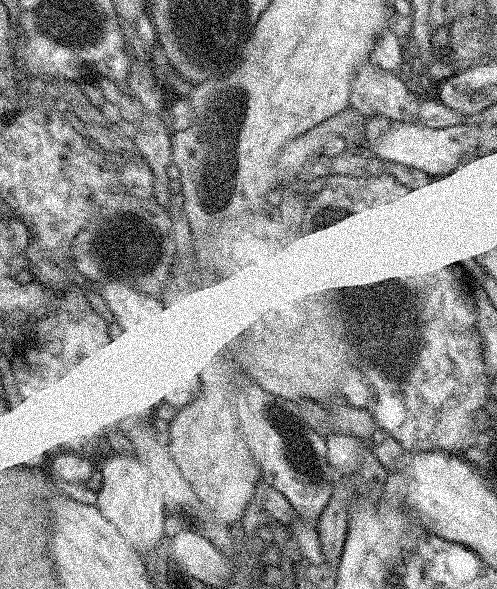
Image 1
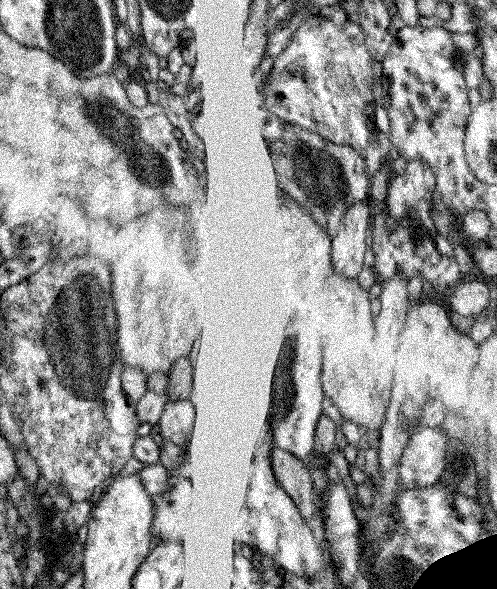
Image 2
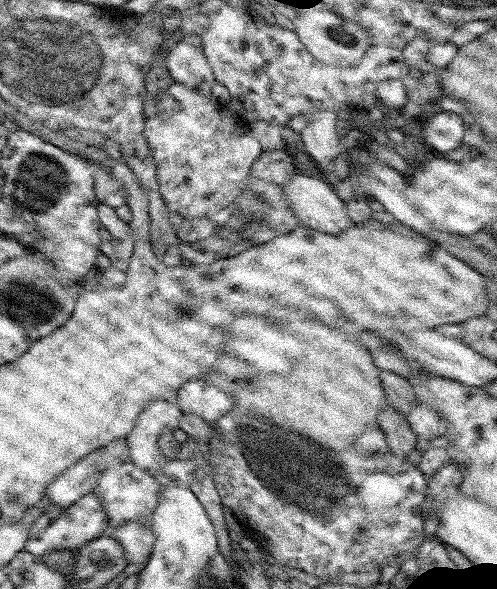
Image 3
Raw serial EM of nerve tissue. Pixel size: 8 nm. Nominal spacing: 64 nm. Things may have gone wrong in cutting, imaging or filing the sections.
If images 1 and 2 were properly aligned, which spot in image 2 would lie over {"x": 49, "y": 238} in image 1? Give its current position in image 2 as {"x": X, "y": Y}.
{"x": 367, "y": 137}

